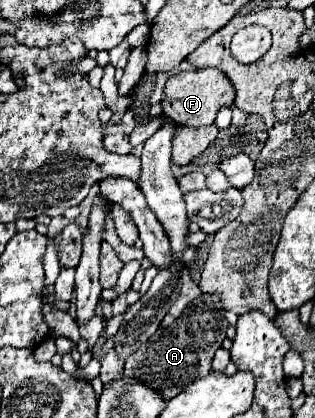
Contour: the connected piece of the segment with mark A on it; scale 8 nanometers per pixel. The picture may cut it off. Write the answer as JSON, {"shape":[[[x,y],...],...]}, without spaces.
{"shape":[[[202,294],[198,300],[192,300],[186,306],[186,310],[178,316],[178,320],[172,322],[170,328],[156,330],[146,344],[126,358],[124,376],[136,376],[154,390],[160,390],[166,400],[172,400],[194,380],[212,372],[210,362],[226,338],[226,328],[228,320],[222,316],[222,304],[218,296]]]}

